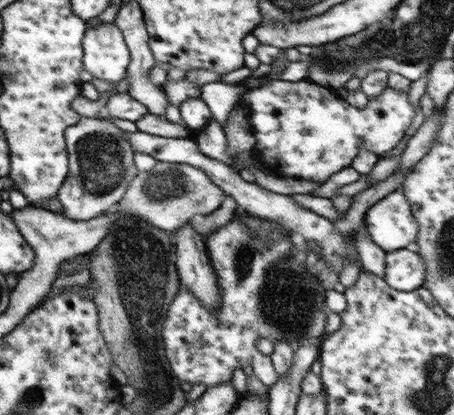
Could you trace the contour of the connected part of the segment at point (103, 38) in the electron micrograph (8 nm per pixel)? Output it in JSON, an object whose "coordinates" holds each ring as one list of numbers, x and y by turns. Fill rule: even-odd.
{"coordinates":[[102,22,86,30,82,50,84,69,93,77,115,84,126,77,131,51,115,23]]}

